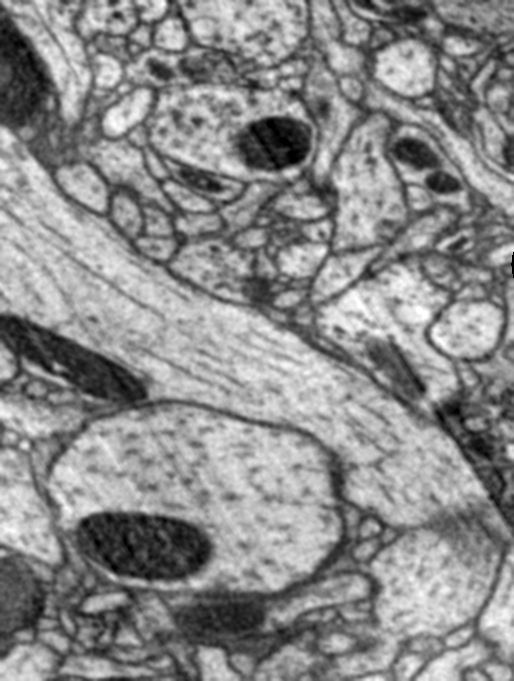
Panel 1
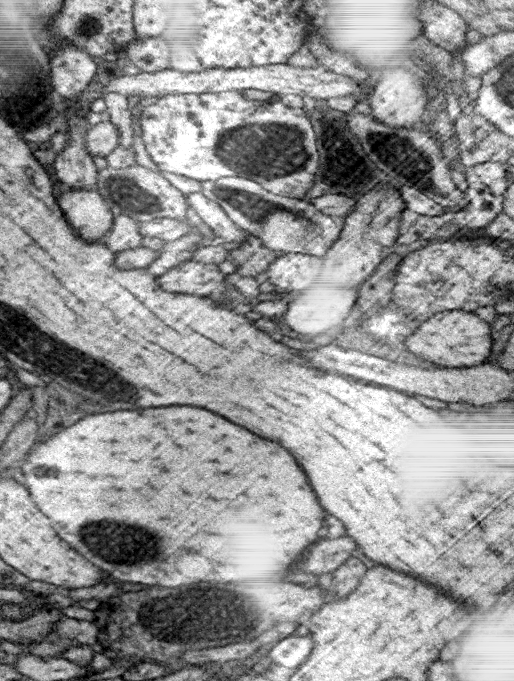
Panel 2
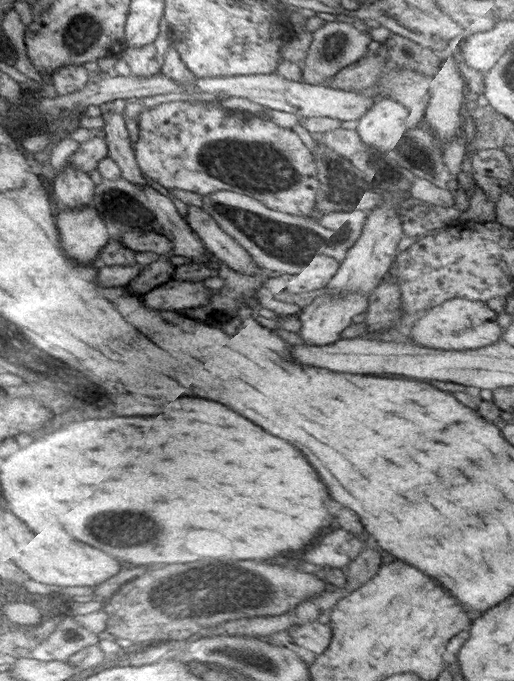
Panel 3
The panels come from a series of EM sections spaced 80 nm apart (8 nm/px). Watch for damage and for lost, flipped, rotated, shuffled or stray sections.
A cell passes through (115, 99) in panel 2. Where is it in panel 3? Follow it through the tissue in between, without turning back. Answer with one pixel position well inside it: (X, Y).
(118, 149)

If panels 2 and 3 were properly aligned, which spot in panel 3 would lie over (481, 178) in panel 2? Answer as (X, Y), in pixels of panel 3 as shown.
(488, 164)

